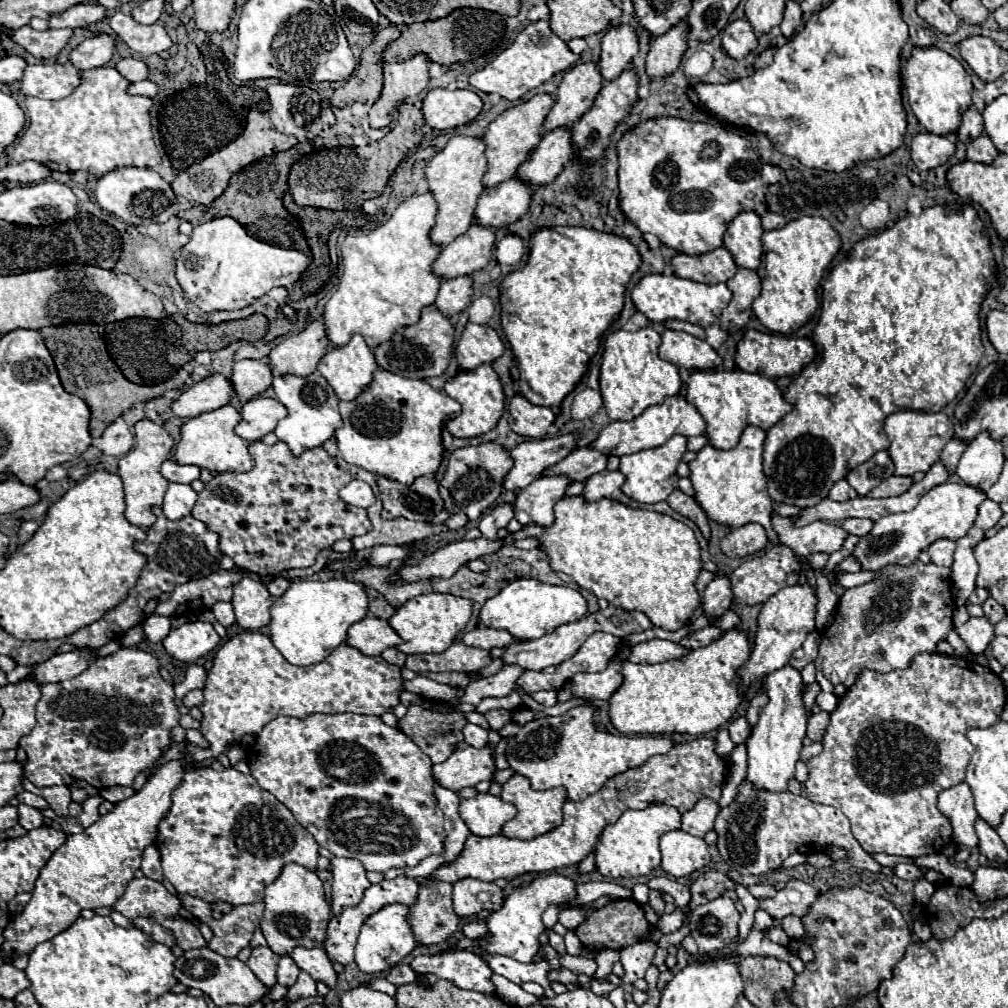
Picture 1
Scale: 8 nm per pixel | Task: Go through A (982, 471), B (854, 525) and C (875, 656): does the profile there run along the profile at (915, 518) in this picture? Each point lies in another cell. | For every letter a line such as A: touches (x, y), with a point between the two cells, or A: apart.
A: touches (970, 486)
B: touches (869, 532)
C: touches (897, 564)

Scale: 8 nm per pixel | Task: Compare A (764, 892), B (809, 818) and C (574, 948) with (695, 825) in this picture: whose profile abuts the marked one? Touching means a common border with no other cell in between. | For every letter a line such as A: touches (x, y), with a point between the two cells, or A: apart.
A: apart
B: touches (715, 818)
C: apart

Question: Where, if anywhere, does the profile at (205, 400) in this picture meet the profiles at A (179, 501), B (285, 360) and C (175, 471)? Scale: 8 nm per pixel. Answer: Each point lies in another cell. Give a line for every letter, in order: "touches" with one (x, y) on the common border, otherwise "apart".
A: apart
B: apart
C: apart

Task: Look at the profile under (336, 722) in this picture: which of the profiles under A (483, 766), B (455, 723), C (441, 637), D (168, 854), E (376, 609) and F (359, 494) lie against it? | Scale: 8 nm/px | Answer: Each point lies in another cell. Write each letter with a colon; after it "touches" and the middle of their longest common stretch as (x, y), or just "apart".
A: touches (432, 775)
B: touches (415, 744)
C: apart
D: touches (286, 808)
E: apart
F: apart

